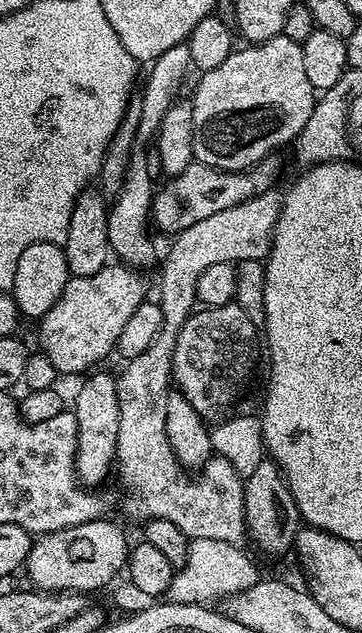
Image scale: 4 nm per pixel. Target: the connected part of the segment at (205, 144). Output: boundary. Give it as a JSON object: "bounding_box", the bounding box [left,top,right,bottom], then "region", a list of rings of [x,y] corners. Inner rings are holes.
{"bounding_box":[190,34,318,170],"region":[[[285,34],[274,36],[265,42],[257,42],[255,44],[248,44],[243,47],[233,49],[230,56],[226,56],[226,61],[218,64],[218,68],[210,68],[203,71],[199,75],[200,83],[196,86],[196,91],[190,95],[192,104],[192,111],[194,112],[194,152],[192,153],[193,159],[207,166],[213,166],[219,170],[249,170],[250,167],[255,166],[264,158],[269,157],[279,146],[284,146],[291,143],[302,132],[302,128],[306,128],[306,120],[310,120],[310,112],[314,112],[316,107],[316,99],[318,97],[317,91],[313,90],[310,80],[306,80],[306,67],[302,60],[302,48],[299,42],[290,40]]]}

